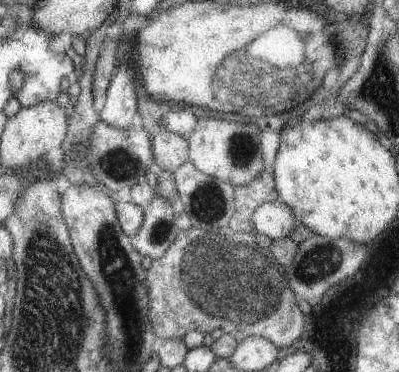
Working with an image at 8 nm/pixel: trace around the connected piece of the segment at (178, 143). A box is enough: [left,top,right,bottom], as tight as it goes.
[151,129,187,172]

